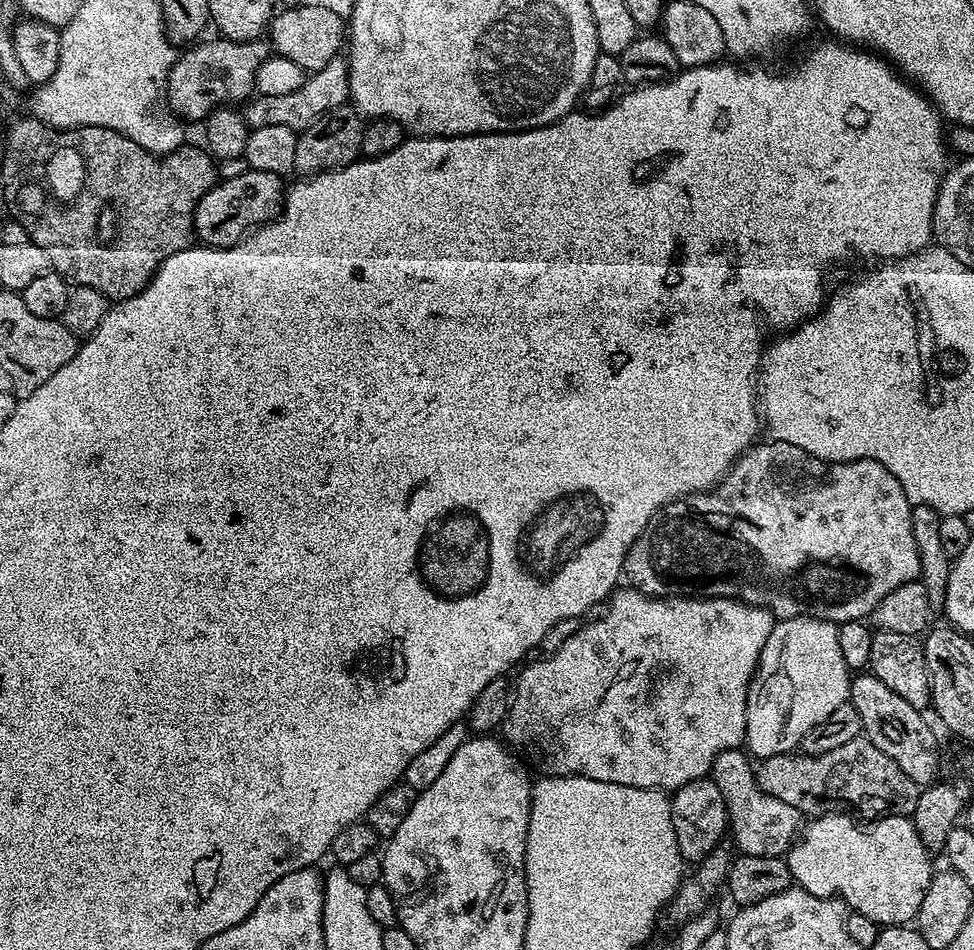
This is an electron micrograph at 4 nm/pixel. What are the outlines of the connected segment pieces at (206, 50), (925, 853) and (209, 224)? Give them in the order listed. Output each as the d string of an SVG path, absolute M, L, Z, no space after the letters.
M215 38L195 43L177 57L165 89L169 109L183 119L207 119L213 109L238 104L251 97L255 89L258 66L271 55L271 45L265 39L225 40Z
M836 810L809 819L803 825L798 839L786 853L788 869L795 887L804 888L815 896L837 897L843 900L851 911L866 914L866 918L881 926L908 926L915 921L922 906L922 898L926 898L926 890L934 875L932 860L928 856L931 856L929 849L924 847L922 838L909 817L882 816L863 820Z
M248 168L229 180L221 179L210 191L198 202L194 214L194 236L201 245L209 248L229 248L239 240L244 239L257 226L263 226L275 219L284 207L286 184L283 184L281 173L267 172L266 170L254 170Z

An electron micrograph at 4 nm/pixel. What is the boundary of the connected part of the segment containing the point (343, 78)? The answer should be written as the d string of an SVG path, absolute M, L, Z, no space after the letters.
M343 55L336 56L322 70L311 73L291 94L257 95L243 105L244 120L249 129L262 126L286 126L293 130L309 128L322 114L347 105L348 95L348 61Z

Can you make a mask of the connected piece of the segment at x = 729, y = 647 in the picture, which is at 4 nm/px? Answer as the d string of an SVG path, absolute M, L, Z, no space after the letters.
M631 586L617 587L604 610L604 617L601 620L596 620L585 628L584 625L577 627L573 636L563 640L555 650L549 651L552 653L549 654L548 660L536 660L533 664L525 663L519 669L520 677L514 680L512 690L512 705L502 725L503 739L513 749L525 748L529 756L527 759L540 764L539 771L546 776L585 776L598 782L614 782L622 786L661 790L675 790L686 786L686 782L705 779L709 775L715 756L720 751L740 748L744 744L748 687L760 663L762 646L766 646L766 638L770 638L770 630L774 623L772 613L726 596L657 598L639 592L637 588Z

